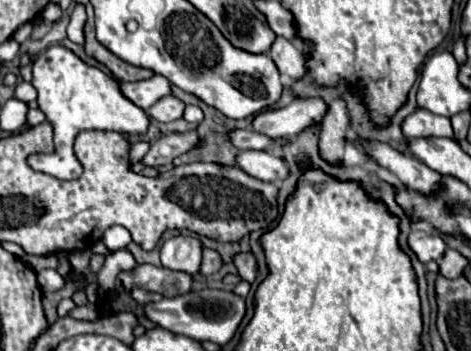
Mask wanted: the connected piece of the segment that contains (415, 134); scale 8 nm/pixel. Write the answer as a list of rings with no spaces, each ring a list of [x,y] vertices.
[[[418,108],[412,116],[406,118],[402,132],[406,138],[422,138],[422,136],[452,138],[452,124],[450,118],[446,116],[434,116],[432,112]]]

